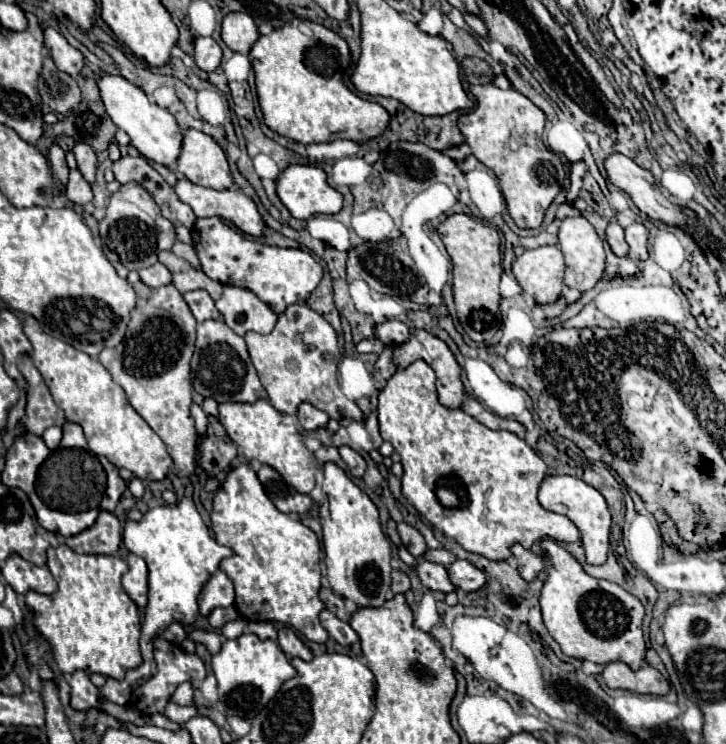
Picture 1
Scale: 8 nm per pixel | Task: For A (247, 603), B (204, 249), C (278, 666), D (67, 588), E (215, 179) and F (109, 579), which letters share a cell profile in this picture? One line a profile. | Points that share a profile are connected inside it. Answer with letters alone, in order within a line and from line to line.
A
B
C
D F
E

